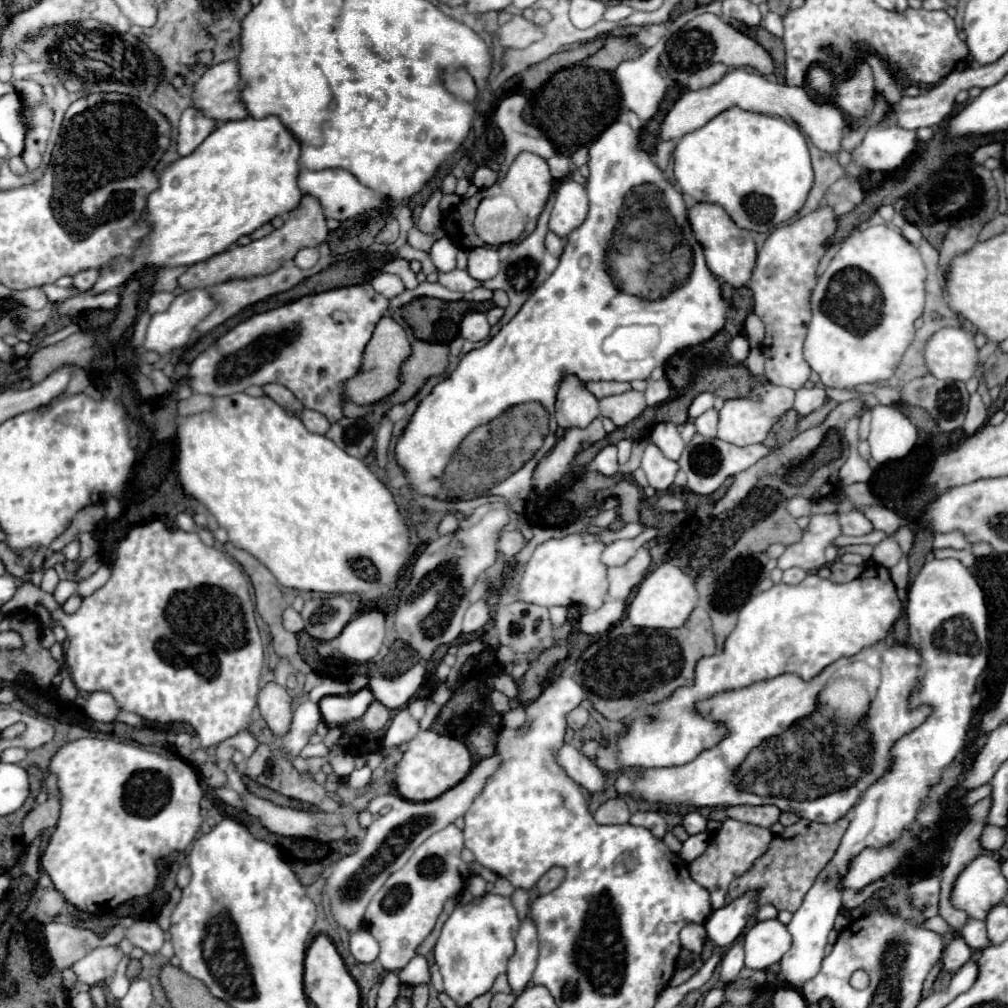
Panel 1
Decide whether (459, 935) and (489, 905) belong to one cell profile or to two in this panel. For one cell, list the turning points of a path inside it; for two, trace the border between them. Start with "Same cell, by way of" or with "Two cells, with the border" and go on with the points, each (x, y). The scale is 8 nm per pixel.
Same cell, by way of (475, 925)

